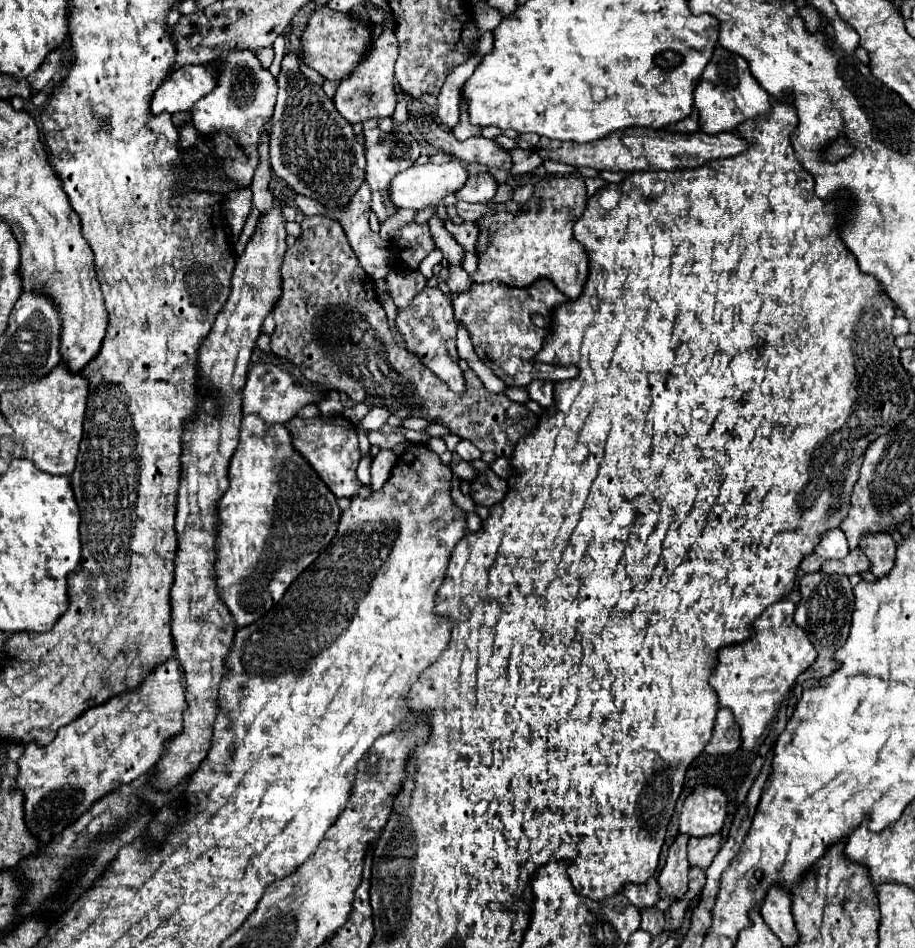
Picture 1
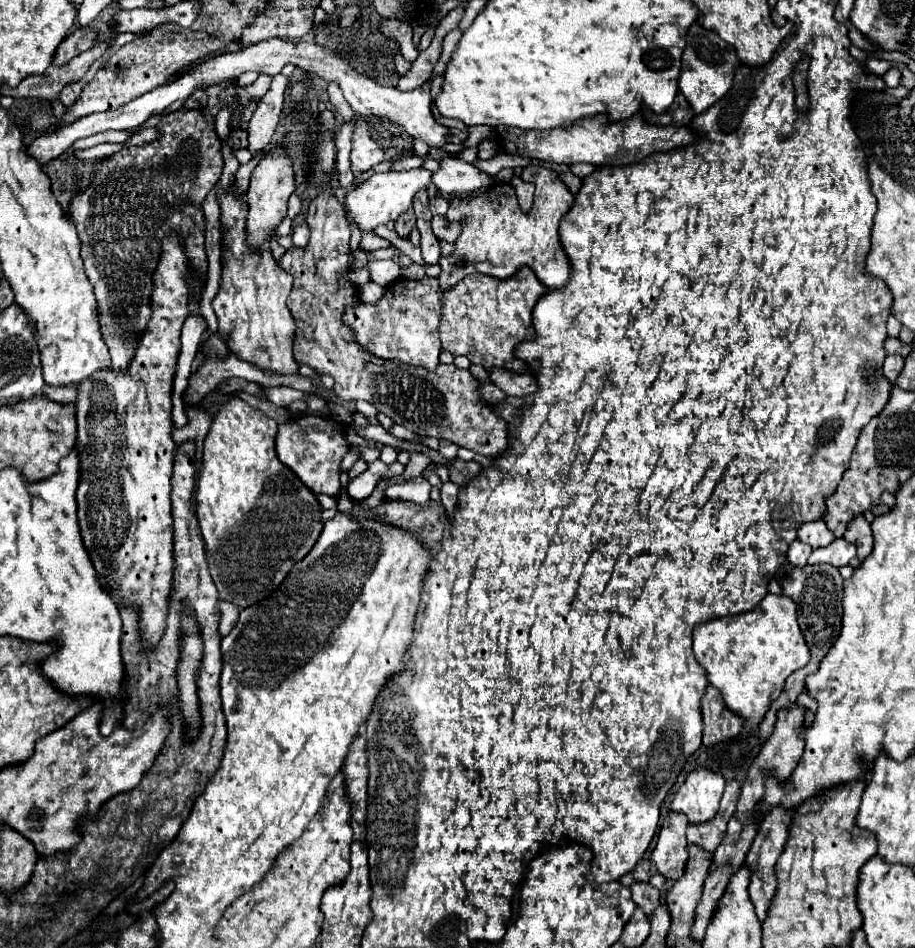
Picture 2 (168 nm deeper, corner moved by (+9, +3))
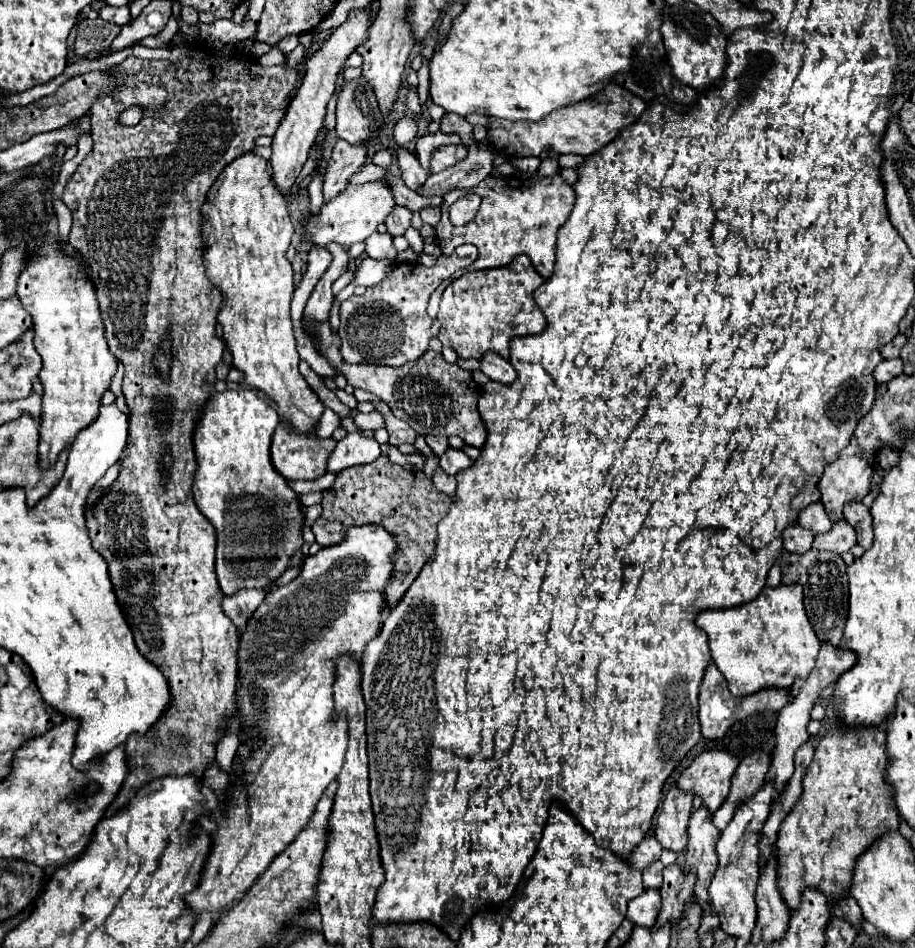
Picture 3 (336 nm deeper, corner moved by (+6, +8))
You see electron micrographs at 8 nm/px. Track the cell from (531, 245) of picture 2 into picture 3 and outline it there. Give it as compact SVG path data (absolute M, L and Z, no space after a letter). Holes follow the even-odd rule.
M560 174L546 176L540 180L516 178L516 176L488 176L472 190L452 192L442 202L442 218L436 224L436 240L442 252L452 252L462 244L474 244L478 248L478 258L472 264L472 270L500 268L510 264L516 256L530 256L534 268L542 278L550 278L554 272L554 256L556 256L556 234L560 226L568 220L570 210L574 206L574 190L564 182ZM466 194L478 194L482 198L480 210L476 218L460 228L452 226L448 220L448 204Z

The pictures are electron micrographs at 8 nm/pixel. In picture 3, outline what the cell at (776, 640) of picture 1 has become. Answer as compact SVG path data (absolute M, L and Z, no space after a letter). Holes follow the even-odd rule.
M780 584L776 588L766 586L762 594L748 604L722 610L702 610L696 616L696 624L704 628L704 632L708 634L712 660L724 674L732 696L748 696L766 686L778 686L778 688L792 686L796 678L804 678L814 668L820 650L820 640L814 628L810 626L810 620L804 610L804 594L800 584L788 584L788 586Z

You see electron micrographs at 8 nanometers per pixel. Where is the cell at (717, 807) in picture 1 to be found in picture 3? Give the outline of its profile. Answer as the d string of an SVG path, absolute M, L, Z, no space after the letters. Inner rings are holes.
M728 750L700 752L692 764L680 774L678 786L684 792L692 792L702 798L710 810L718 810L728 798L730 780L740 760Z

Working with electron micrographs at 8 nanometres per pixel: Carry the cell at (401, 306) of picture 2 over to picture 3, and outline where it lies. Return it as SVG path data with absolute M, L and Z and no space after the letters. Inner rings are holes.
M460 246L450 256L438 256L436 266L426 268L418 262L396 264L396 268L376 286L366 288L362 296L352 296L340 304L340 354L348 364L402 366L420 358L428 342L438 334L440 322L426 314L430 294L456 270L464 270L476 258L474 246Z

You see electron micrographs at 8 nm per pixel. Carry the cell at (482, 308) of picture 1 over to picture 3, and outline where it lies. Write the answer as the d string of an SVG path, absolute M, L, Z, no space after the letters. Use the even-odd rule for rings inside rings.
M516 256L510 264L506 264L504 268L490 268L490 270L480 270L480 272L464 272L460 278L456 278L454 282L450 282L442 294L440 300L440 312L438 312L438 320L442 324L440 328L440 342L444 346L450 346L456 350L456 354L460 358L476 358L480 360L482 354L496 352L502 358L508 360L510 352L508 352L508 344L514 336L518 334L540 334L546 328L546 318L542 314L542 310L536 306L532 294L534 290L544 282L544 278L534 270L532 262L528 256Z

